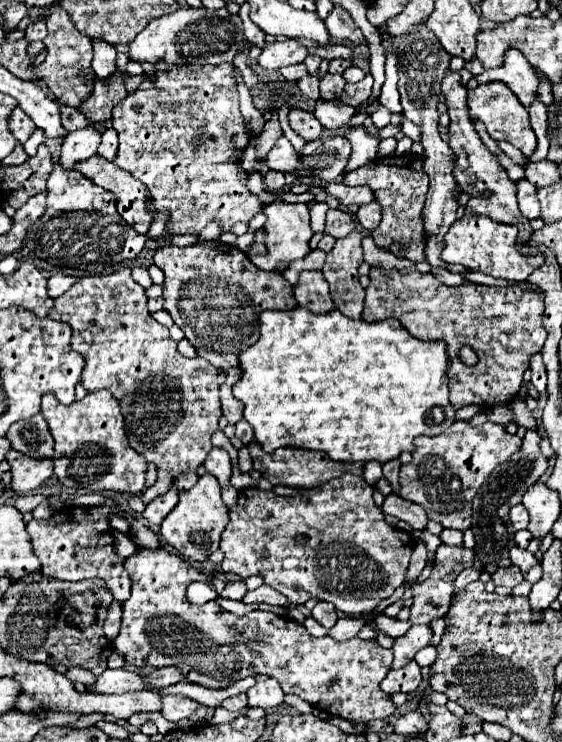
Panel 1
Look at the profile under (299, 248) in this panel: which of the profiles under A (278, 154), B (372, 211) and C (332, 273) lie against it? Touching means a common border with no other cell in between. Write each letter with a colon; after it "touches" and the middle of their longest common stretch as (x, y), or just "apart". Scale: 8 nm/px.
A: apart
B: apart
C: apart

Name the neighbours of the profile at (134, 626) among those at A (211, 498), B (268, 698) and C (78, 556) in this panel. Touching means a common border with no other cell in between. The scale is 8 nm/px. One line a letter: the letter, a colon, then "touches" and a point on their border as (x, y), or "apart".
A: touches (182, 555)
B: touches (278, 683)
C: touches (126, 570)

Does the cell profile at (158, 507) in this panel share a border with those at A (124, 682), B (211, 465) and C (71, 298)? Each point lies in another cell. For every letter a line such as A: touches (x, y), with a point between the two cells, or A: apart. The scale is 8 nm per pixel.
A: apart
B: apart
C: touches (159, 495)

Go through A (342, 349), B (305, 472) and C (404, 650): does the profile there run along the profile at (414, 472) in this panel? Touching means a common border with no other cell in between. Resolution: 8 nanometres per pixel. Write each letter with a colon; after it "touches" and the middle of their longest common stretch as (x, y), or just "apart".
A: touches (430, 436)
B: apart
C: apart

